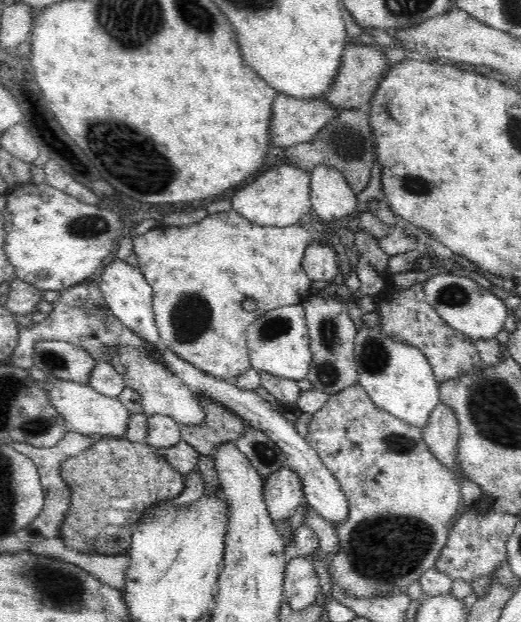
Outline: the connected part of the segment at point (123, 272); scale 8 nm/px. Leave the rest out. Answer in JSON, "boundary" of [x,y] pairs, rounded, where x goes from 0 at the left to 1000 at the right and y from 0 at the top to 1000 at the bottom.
{"boundary":[[[223,413],[203,426],[194,439],[188,460],[211,500],[240,526],[255,531],[263,540],[298,551],[307,547],[307,535],[299,527],[294,500],[294,468],[290,458],[278,449],[269,429],[248,426],[240,418]]]}

